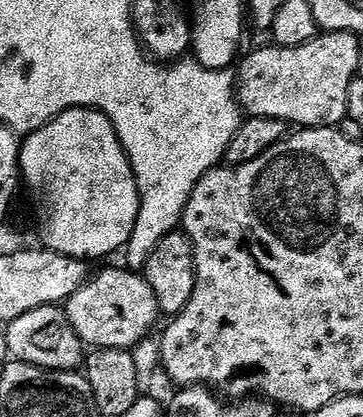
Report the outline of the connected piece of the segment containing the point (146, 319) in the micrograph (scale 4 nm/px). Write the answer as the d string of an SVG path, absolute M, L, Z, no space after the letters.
M129 268L106 269L89 278L74 295L64 303L66 318L83 346L94 349L133 350L145 337L151 336L154 324L160 320L156 295L145 276Z

